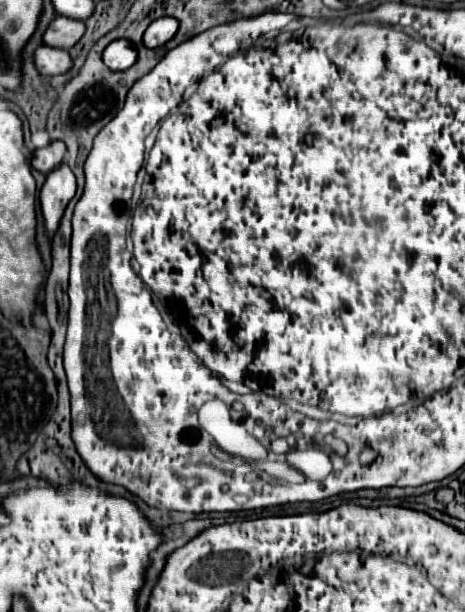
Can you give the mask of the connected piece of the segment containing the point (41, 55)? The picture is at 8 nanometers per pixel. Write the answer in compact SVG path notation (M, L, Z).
M40 45L34 51L34 65L40 75L60 75L72 67L72 59L64 49Z

